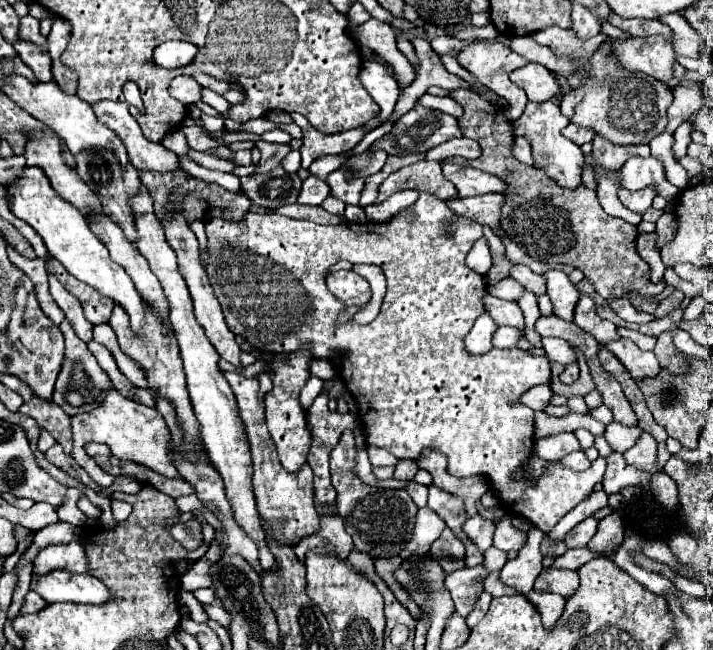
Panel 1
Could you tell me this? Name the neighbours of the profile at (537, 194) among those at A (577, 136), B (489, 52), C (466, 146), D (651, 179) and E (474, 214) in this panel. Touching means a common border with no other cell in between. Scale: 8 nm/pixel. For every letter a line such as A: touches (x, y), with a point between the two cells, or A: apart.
A: apart
B: touches (505, 116)
C: touches (477, 143)
D: apart
E: touches (500, 212)

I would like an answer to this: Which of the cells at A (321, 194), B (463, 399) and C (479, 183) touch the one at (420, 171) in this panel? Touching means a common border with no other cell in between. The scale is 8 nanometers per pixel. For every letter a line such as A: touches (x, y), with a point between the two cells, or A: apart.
A: apart
B: touches (433, 194)
C: touches (449, 180)

